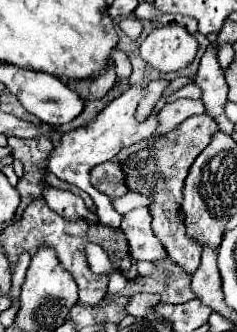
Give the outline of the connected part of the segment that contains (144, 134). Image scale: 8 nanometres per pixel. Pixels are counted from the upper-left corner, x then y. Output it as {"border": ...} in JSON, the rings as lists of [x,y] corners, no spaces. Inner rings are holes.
{"border":[[[133,85],[133,87],[129,87],[123,95],[119,95],[115,101],[111,101],[87,127],[79,127],[79,129],[73,129],[73,131],[65,133],[65,135],[61,137],[61,147],[53,153],[53,157],[51,157],[51,161],[49,161],[49,167],[47,167],[47,169],[49,169],[51,173],[55,173],[59,179],[63,179],[63,181],[67,181],[67,183],[73,183],[73,185],[77,185],[79,189],[87,191],[87,193],[93,197],[95,205],[97,205],[99,223],[109,225],[109,227],[115,227],[115,229],[119,229],[123,215],[119,215],[119,213],[115,211],[113,201],[111,201],[107,195],[103,195],[99,189],[95,189],[95,187],[91,185],[91,181],[89,181],[91,175],[89,175],[89,173],[91,173],[91,169],[93,169],[95,165],[105,163],[105,161],[111,161],[113,155],[117,155],[121,149],[133,145],[133,143],[139,143],[139,141],[143,141],[143,139],[149,139],[149,137],[155,133],[155,129],[157,129],[157,125],[159,125],[159,121],[157,121],[157,115],[159,115],[159,113],[157,113],[157,111],[151,111],[149,117],[143,119],[143,121],[139,121],[139,119],[135,117],[135,111],[137,111],[139,101],[141,101],[143,97],[145,97],[143,85]]]}

